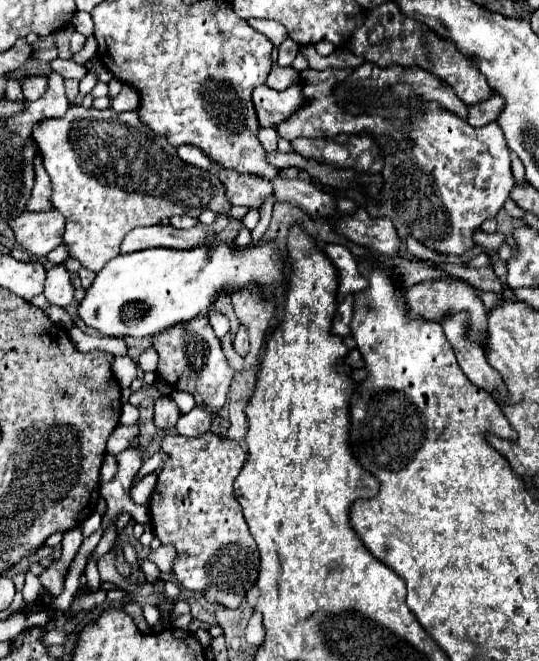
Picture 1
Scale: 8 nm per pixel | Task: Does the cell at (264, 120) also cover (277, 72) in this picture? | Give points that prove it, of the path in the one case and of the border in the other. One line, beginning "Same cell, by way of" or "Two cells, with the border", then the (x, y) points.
Two cells, with the border (265, 84), (266, 86), (271, 87), (271, 89), (283, 90), (287, 87), (293, 86), (294, 84), (300, 83)

